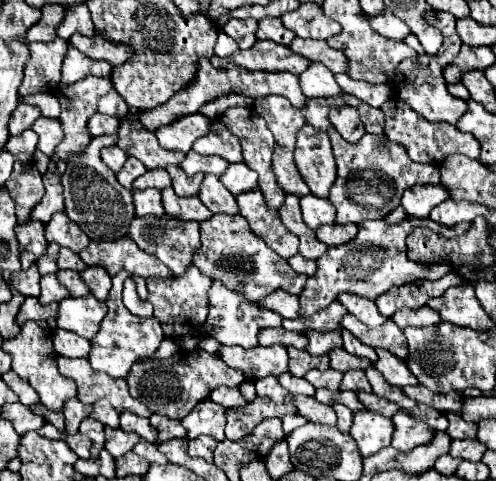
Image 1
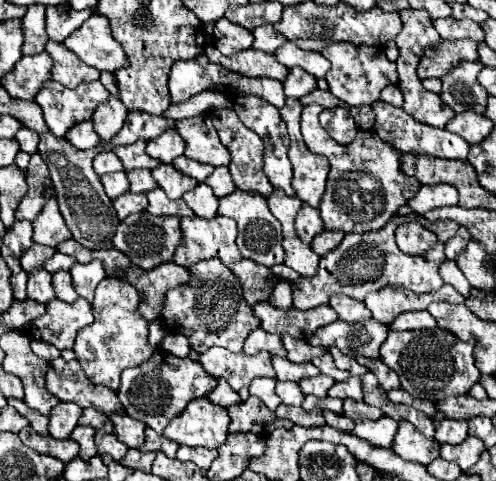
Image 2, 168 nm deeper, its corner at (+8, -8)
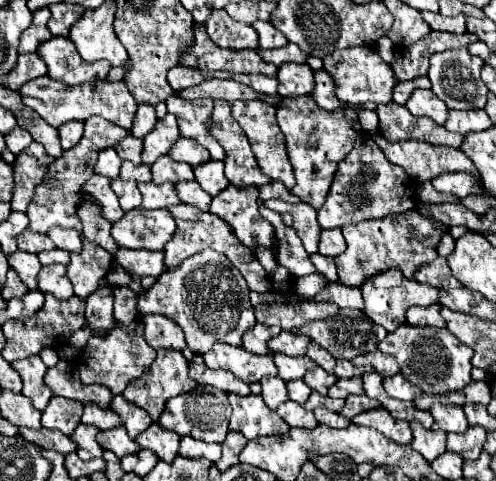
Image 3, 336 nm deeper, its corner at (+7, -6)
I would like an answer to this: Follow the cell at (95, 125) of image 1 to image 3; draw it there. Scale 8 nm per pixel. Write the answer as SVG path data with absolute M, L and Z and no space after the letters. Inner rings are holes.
M69 122L69 124L65 124L65 126L59 126L57 132L59 132L61 148L63 148L63 150L73 148L73 146L81 140L81 130L83 130L83 124L81 124L81 122Z

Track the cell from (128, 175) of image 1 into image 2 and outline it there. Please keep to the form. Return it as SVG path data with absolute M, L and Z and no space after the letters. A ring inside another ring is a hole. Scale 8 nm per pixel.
M126 170L112 172L112 174L108 174L108 176L102 176L100 180L102 180L102 184L104 184L106 194L108 194L112 200L118 198L118 196L122 196L122 194L126 194L126 192L130 190L130 182L128 182Z

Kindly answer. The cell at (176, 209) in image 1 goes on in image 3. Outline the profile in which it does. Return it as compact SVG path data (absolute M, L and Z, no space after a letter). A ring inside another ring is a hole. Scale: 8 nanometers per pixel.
M139 182L139 192L143 196L141 206L145 210L149 210L149 208L167 208L167 206L173 206L173 204L181 202L177 198L175 186L171 182L165 182L165 184L159 184L159 186L153 184L153 182Z

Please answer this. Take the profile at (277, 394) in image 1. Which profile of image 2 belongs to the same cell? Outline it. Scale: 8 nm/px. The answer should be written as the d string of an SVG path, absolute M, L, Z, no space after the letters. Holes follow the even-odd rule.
M256 378L250 384L250 394L260 398L270 410L276 410L280 404L280 398L276 396L274 386L276 386L276 380L272 380L272 378Z

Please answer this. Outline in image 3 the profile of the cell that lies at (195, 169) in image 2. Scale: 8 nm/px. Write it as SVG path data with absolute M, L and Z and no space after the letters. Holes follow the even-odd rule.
M183 136L177 138L177 142L171 146L171 150L167 154L177 162L187 162L189 166L199 166L201 162L207 162L211 158L209 152L201 144L193 142L189 138L183 138Z

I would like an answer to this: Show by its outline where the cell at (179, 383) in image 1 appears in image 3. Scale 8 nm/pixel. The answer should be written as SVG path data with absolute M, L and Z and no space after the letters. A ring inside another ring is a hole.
M157 350L157 358L153 360L153 366L149 366L149 370L145 370L145 374L141 378L137 378L137 382L131 382L125 388L123 396L129 398L135 406L149 412L153 422L157 422L165 402L173 396L179 396L179 394L193 390L193 386L197 386L197 382L193 382L187 376L187 360L183 358L183 354L177 350Z

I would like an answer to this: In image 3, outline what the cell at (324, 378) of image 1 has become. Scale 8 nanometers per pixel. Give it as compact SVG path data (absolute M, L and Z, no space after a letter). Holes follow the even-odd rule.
M315 366L313 370L309 370L303 380L307 382L307 386L319 394L327 394L327 388L333 386L337 382L337 376L335 374L327 374L323 368Z

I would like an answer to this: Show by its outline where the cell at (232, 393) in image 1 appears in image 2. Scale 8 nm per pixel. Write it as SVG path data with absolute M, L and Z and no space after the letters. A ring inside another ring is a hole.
M218 378L218 386L216 386L212 392L208 392L206 398L208 398L212 404L222 406L222 408L240 404L240 396L238 396L238 392L234 392L232 388L228 388L228 384L224 384L224 380L220 380L220 378Z

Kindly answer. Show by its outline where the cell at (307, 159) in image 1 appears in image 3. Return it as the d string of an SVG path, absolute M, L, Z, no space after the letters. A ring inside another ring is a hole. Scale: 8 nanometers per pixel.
M293 96L283 98L277 106L277 120L279 128L285 134L285 146L289 160L293 164L296 180L291 192L301 200L311 204L315 210L319 210L327 198L329 186L333 182L333 176L337 172L337 164L345 160L345 156L353 150L353 144L357 140L357 112L353 108L337 108L337 110L323 110L315 104L315 100L305 96Z

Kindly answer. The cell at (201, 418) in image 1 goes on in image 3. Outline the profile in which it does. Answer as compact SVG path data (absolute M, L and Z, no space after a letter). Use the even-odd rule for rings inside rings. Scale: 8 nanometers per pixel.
M197 386L191 392L169 398L165 402L165 410L161 412L157 422L161 426L165 426L167 430L177 432L179 436L191 436L191 438L197 438L197 440L221 444L225 440L225 434L229 432L229 428L227 428L227 424L229 424L227 392L217 390L213 386Z

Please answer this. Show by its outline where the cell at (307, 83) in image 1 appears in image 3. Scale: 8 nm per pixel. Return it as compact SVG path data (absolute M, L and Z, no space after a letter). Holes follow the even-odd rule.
M283 64L279 66L277 72L277 92L281 96L301 96L301 94L311 94L315 88L313 82L313 70L307 64Z

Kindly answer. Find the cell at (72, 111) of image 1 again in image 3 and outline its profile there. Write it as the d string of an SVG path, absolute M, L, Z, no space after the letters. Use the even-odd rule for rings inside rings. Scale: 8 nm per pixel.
M41 76L41 78L29 80L19 90L19 94L21 94L23 104L33 108L53 128L57 128L65 122L71 122L71 120L85 122L91 116L101 116L101 118L125 128L127 132L131 132L133 118L137 112L137 102L129 94L123 80L119 80L119 82L107 82L107 80L105 82L85 82L85 84L77 84L77 86L67 86L65 82L57 82L49 76Z

